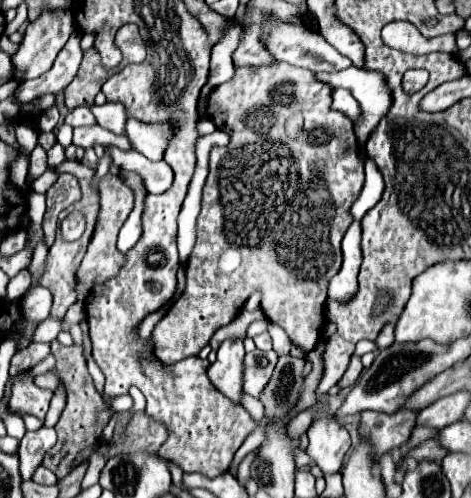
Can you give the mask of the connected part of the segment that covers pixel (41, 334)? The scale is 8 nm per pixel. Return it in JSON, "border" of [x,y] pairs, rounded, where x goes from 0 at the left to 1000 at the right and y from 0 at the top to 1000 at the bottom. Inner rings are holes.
{"border":[[[104,637],[100,645],[91,645],[91,649],[79,657],[79,665],[74,665],[74,673],[70,673],[70,685],[104,689],[104,685],[121,681],[121,673],[125,673],[125,665],[130,665],[130,649],[134,649],[134,645]]]}

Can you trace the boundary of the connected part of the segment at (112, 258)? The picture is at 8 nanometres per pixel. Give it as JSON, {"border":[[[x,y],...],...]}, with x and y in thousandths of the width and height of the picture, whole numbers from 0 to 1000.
{"border":[[[227,347],[214,359],[214,428],[210,428],[210,444],[202,452],[202,468],[197,480],[189,488],[189,500],[176,516],[176,528],[163,544],[163,556],[172,560],[172,568],[193,584],[202,572],[214,572],[219,564],[231,564],[236,556],[244,556],[244,548],[253,548],[265,512],[253,508],[253,500],[244,496],[248,488],[248,468],[257,460],[257,452],[265,448],[265,440],[274,436],[278,420],[282,420],[282,380],[253,355],[240,347]]]}

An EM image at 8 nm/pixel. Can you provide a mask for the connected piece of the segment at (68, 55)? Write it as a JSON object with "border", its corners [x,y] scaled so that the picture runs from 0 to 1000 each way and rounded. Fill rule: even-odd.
{"border":[[[159,58],[146,74],[146,82],[138,86],[138,94],[125,102],[113,135],[91,147],[87,155],[79,159],[66,159],[66,163],[49,163],[40,175],[36,175],[36,199],[40,207],[66,207],[70,199],[79,199],[83,191],[100,191],[100,187],[125,187],[134,183],[146,163],[159,155],[168,131],[172,131],[172,94],[168,94],[168,82],[172,82],[172,58]]]}

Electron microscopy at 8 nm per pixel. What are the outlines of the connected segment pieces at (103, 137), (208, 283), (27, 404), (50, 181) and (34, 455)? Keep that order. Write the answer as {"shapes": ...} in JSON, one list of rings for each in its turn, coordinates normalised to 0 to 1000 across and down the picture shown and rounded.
{"shapes":[[[[208,249],[202,255],[163,255],[155,263],[155,287],[185,299],[202,287],[214,291],[242,291],[261,303],[280,299],[274,279],[268,271],[244,271],[227,259],[214,259]]],[[[601,122],[558,135],[499,135],[495,159],[448,183],[444,239],[456,255],[473,255],[465,263],[486,271],[486,291],[448,299],[418,488],[397,532],[397,576],[325,661],[329,713],[350,733],[418,713],[465,657],[486,653],[507,633],[541,584],[554,588],[554,620],[575,649],[601,657],[643,705],[669,701],[690,657],[694,572],[724,540],[724,480],[749,448],[745,404],[775,363],[749,247],[703,219],[703,183],[660,143]]],[[[66,761],[28,769],[28,781],[23,785],[28,785],[28,793],[19,801],[19,813],[23,817],[36,817],[40,825],[62,829],[62,833],[74,833],[79,841],[96,845],[96,829],[104,821],[104,805],[113,797],[108,785],[74,777],[74,769]]],[[[102,335],[100,341],[66,369],[68,386],[96,390],[102,380],[117,367],[123,349],[117,339]]],[[[87,857],[83,865],[57,865],[53,878],[40,890],[36,902],[36,918],[40,918],[40,942],[45,942],[45,958],[66,962],[74,942],[83,938],[91,914],[117,894],[117,861],[113,857]]]]}

